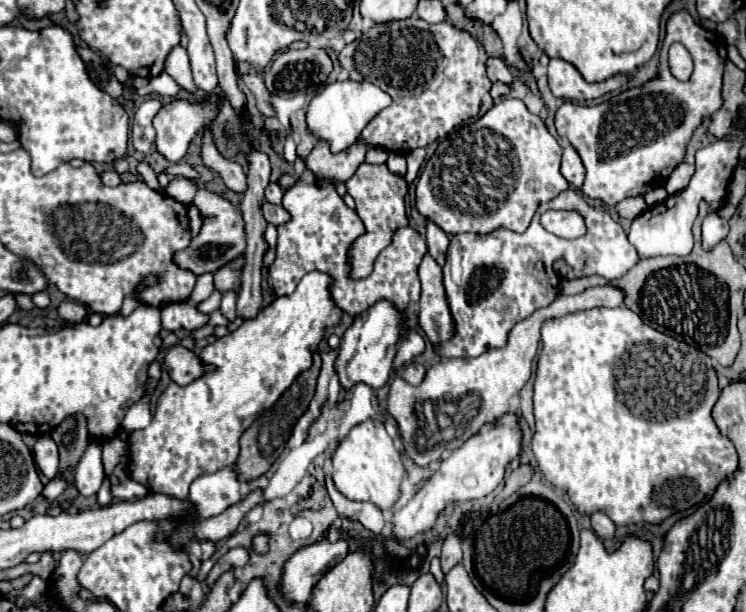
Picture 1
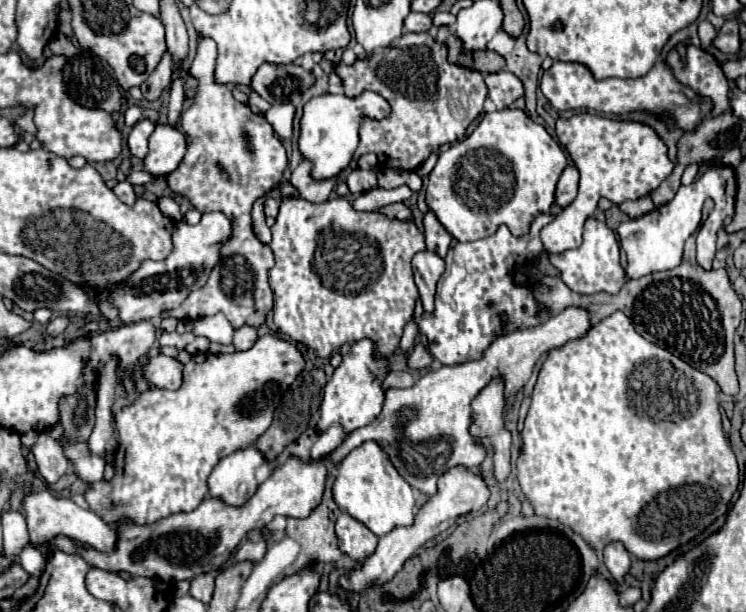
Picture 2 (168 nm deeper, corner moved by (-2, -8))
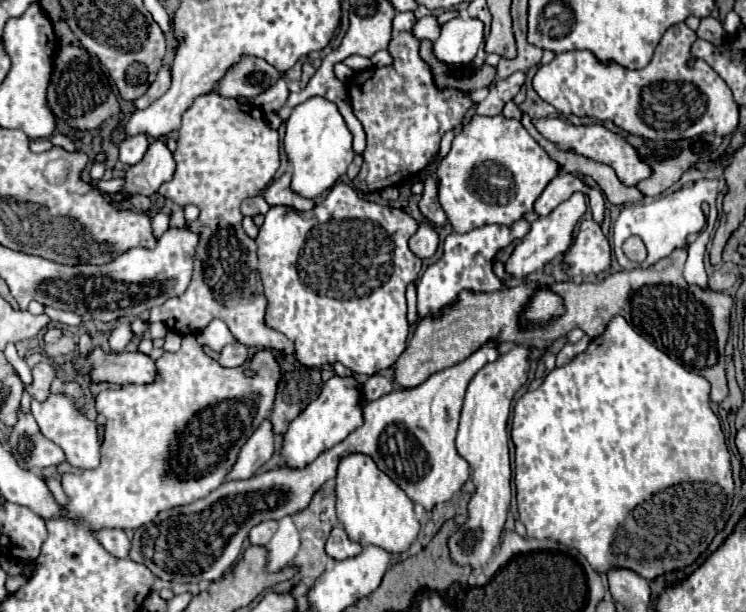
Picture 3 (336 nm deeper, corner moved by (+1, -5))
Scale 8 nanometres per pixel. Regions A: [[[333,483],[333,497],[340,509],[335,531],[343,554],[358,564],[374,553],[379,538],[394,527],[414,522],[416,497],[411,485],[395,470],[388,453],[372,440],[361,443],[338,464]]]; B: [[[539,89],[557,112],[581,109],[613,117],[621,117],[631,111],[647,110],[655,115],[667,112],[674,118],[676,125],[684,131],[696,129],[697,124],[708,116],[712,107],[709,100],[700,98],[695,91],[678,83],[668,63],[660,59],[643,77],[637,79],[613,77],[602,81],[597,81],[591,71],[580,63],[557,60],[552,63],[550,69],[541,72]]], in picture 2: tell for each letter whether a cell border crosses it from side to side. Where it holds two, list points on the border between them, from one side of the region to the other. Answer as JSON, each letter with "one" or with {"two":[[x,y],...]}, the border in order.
{"A":{"two":[[340,510],[345,510],[380,537]]},"B":"one"}

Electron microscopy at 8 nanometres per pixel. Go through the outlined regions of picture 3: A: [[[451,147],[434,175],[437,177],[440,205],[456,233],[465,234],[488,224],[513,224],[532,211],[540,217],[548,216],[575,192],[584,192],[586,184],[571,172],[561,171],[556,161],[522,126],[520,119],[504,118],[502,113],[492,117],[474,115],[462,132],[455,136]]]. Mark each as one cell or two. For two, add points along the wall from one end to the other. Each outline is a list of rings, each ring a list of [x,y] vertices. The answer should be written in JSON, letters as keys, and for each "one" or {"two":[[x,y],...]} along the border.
{"A":{"two":[[560,170],[534,200],[533,210]]}}

